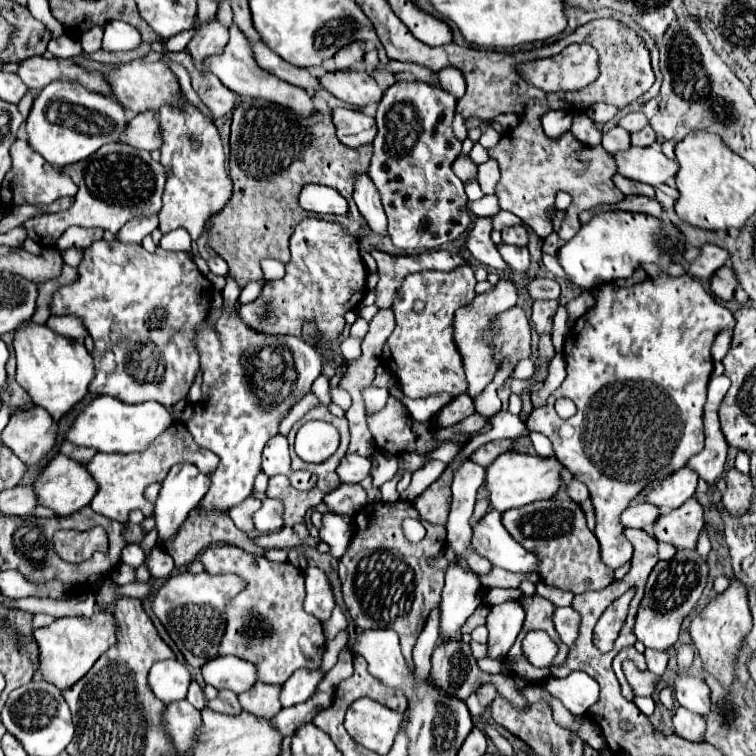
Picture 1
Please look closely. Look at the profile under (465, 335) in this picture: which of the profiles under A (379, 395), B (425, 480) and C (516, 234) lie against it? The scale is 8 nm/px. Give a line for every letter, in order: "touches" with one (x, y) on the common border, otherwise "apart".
A: apart
B: apart
C: apart

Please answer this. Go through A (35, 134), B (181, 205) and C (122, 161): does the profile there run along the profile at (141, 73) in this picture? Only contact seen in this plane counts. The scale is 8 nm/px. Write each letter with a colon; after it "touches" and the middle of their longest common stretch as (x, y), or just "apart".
A: touches (120, 104)
B: touches (171, 103)
C: apart

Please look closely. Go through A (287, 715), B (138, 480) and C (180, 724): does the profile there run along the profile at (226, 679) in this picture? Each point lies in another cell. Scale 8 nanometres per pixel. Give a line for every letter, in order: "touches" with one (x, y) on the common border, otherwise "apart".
A: apart
B: apart
C: apart

